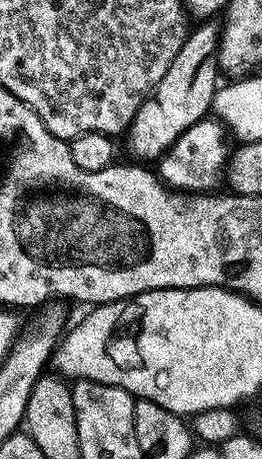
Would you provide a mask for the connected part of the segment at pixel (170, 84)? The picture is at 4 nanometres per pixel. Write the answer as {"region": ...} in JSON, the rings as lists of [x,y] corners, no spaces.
{"region":[[[212,20],[201,21],[197,26],[200,27],[197,30],[195,27],[182,48],[178,48],[178,56],[174,56],[166,76],[162,76],[160,83],[144,99],[128,126],[128,150],[136,157],[133,159],[141,163],[152,164],[163,158],[178,136],[186,132],[186,128],[199,122],[212,110],[218,89],[216,45],[220,43],[220,26]]]}

